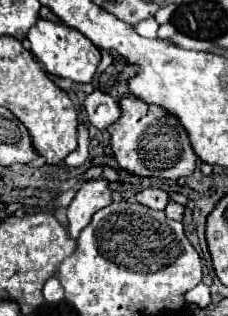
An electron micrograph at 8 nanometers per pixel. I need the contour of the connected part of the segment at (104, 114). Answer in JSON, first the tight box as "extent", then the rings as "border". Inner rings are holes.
{"extent":[84,90,120,130],"border":[[[94,90],[92,94],[88,94],[84,100],[84,108],[86,108],[90,124],[96,126],[98,130],[106,130],[120,116],[118,102],[102,90]]]}

